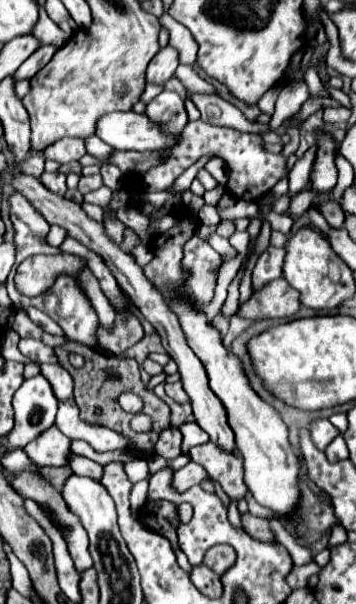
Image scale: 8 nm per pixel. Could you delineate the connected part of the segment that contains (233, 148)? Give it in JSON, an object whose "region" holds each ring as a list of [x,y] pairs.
{"region":[[[201,120],[187,122],[187,126],[181,134],[181,142],[169,152],[171,152],[171,158],[165,160],[163,166],[151,168],[143,177],[143,183],[149,192],[166,190],[169,188],[169,182],[175,182],[177,176],[180,176],[200,157],[208,153],[225,160],[225,168],[227,168],[225,188],[235,198],[261,198],[285,176],[285,162],[287,160],[281,154],[265,152],[263,140],[259,134],[243,134],[243,132],[233,130],[233,128],[211,126],[211,124]]]}

